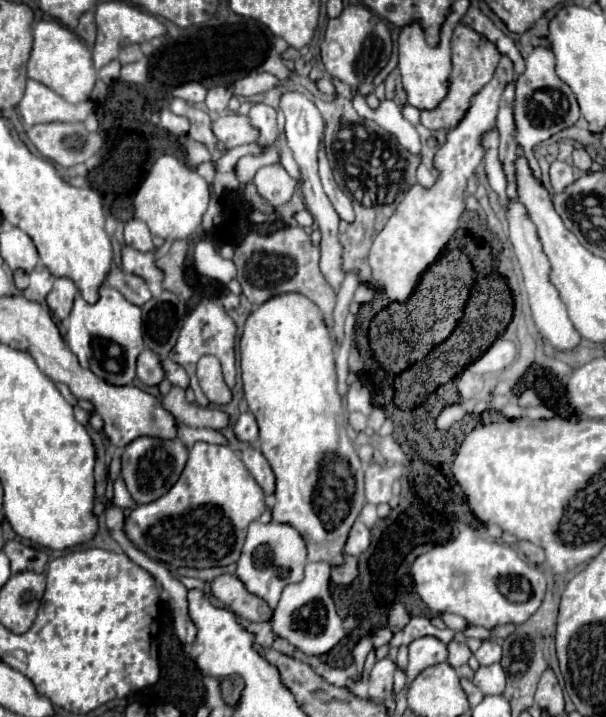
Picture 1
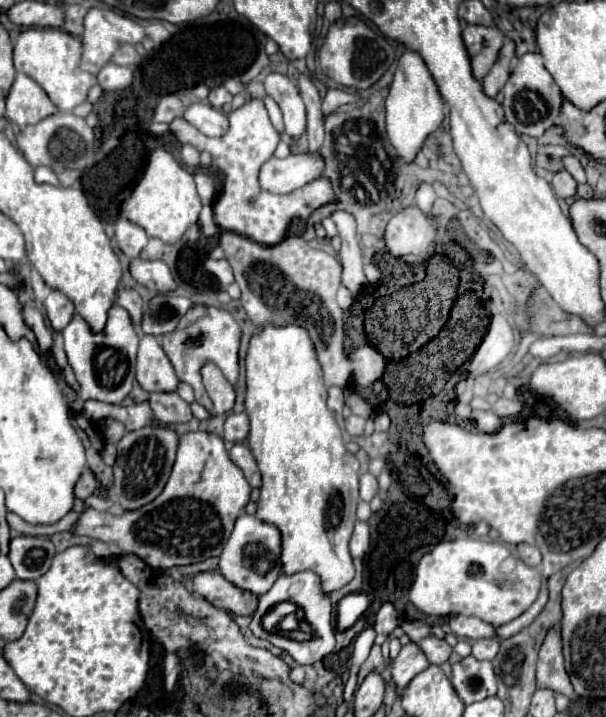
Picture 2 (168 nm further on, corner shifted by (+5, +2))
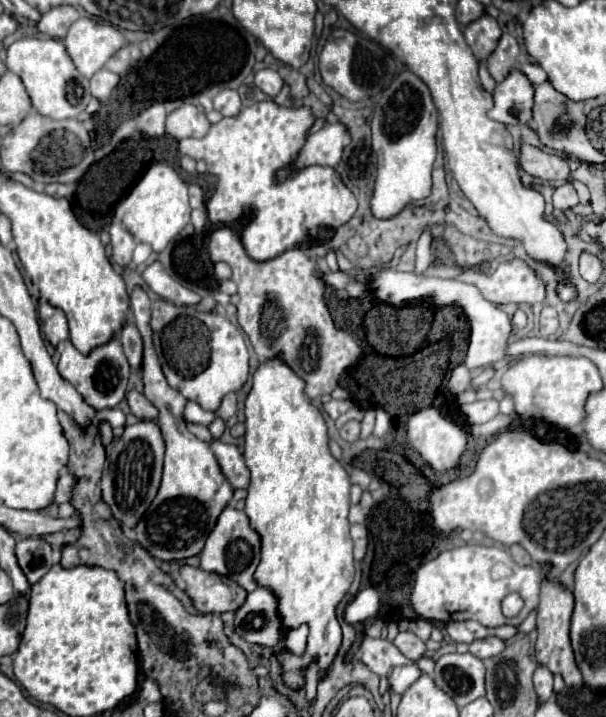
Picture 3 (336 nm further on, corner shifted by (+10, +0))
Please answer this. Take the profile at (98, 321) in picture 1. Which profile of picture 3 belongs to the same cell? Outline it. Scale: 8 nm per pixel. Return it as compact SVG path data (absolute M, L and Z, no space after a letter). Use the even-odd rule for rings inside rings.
M114 338L112 342L94 348L88 356L80 354L72 342L64 342L64 350L60 354L60 362L58 362L58 372L64 380L68 380L80 394L82 398L96 410L104 410L104 408L114 408L126 394L126 384L128 384L128 374L130 374L130 366L128 360L124 356L122 344L118 338Z

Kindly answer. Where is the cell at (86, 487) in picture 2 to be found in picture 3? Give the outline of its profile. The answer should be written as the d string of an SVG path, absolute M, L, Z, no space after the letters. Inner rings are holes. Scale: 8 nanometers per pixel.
M62 468L58 484L56 484L56 492L54 492L54 502L56 504L68 502L72 496L72 486L74 486L74 476L66 468Z

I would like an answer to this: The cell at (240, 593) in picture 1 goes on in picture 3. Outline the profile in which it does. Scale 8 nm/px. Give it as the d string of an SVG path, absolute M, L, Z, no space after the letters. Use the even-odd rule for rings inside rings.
M184 564L180 576L186 584L186 592L198 612L228 612L238 610L246 600L246 590L228 576L204 572Z

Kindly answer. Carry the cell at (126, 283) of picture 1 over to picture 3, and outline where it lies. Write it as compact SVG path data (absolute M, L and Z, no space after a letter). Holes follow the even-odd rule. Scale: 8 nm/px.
M132 322L122 328L122 332L120 332L120 342L122 342L122 346L124 346L124 354L126 354L128 362L130 362L130 366L132 366L134 370L140 370L140 366L142 366L144 342L142 342L142 336L140 336L140 332L136 330L136 326L134 326Z

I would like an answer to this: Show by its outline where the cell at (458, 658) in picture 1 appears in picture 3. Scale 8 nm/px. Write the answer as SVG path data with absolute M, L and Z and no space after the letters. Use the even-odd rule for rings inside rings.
M400 632L394 640L394 646L414 662L424 656L424 642L412 632Z

